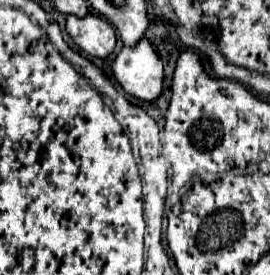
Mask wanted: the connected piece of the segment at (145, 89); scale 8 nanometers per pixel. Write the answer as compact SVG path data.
M147 38L135 50L123 48L117 54L113 74L121 88L137 100L155 102L163 92L163 62Z

